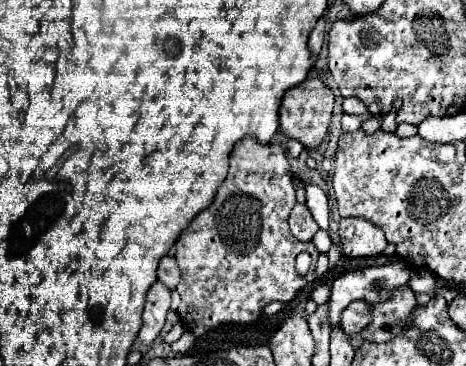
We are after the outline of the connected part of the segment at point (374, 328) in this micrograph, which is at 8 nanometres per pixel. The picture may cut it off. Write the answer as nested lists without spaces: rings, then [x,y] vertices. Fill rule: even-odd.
[[[409,286],[395,288],[387,300],[369,304],[371,324],[365,330],[361,330],[359,336],[369,342],[387,342],[395,338],[405,326],[413,308],[415,308],[413,290]]]

